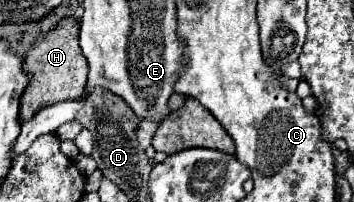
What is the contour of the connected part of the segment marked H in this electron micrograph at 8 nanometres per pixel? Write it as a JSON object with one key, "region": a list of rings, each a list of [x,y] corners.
{"region":[[[65,18],[53,32],[49,32],[25,58],[25,72],[29,74],[29,86],[21,96],[19,120],[25,122],[33,118],[43,106],[79,100],[85,94],[87,84],[87,62],[79,48],[79,24],[73,18]]]}

